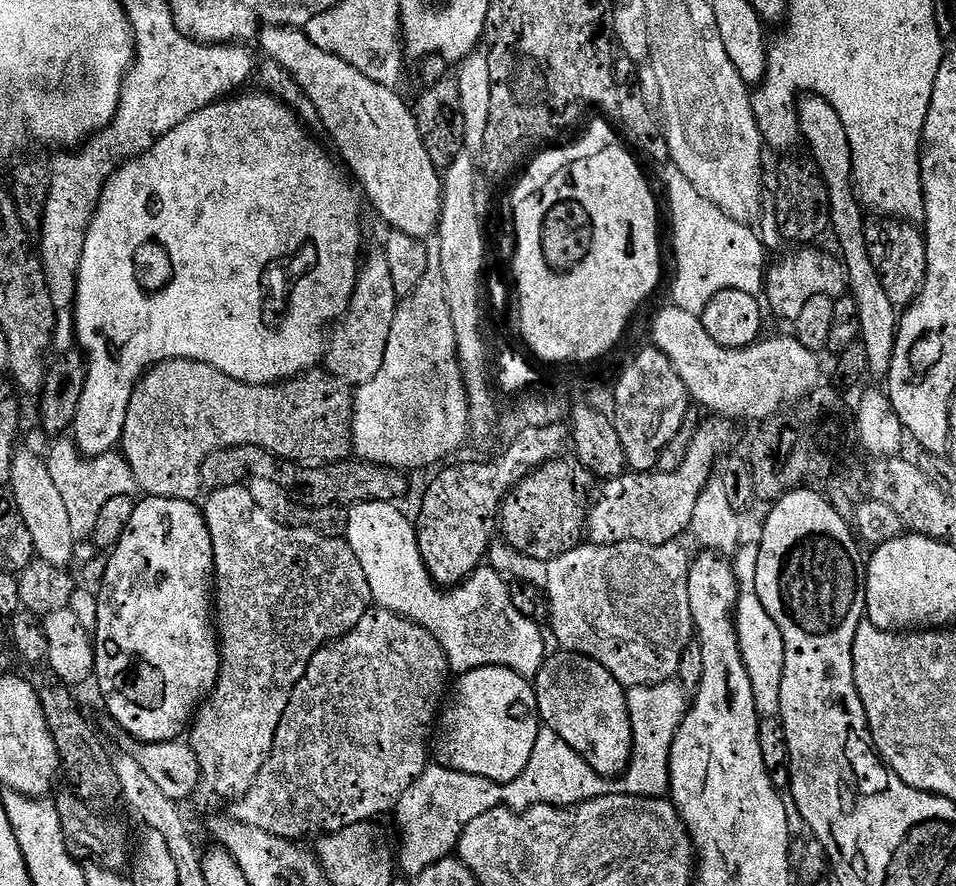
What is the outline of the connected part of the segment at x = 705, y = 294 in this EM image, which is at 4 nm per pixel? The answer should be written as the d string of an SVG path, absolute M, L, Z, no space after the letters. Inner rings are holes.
M675 179L666 186L672 220L674 258L676 260L671 303L687 314L701 317L707 304L712 301L716 294L725 289L746 292L757 300L761 299L766 284L766 263L764 264L764 248L759 238L748 227L729 218L724 213L727 211L724 211L719 205L702 197L702 194L698 194L698 190L695 190L688 180Z

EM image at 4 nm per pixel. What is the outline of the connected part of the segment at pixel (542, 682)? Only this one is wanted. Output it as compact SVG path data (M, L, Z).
M579 652L557 653L545 659L534 677L536 711L543 727L579 754L597 775L616 778L634 756L626 689L597 660Z

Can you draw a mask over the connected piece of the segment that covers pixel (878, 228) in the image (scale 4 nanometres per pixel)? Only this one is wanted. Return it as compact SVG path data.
M884 218L881 224L869 223L864 230L868 239L868 253L876 267L878 278L882 282L882 290L886 290L886 298L898 310L903 310L916 298L920 287L924 284L926 272L926 246L919 227L912 222L901 222L895 218Z

